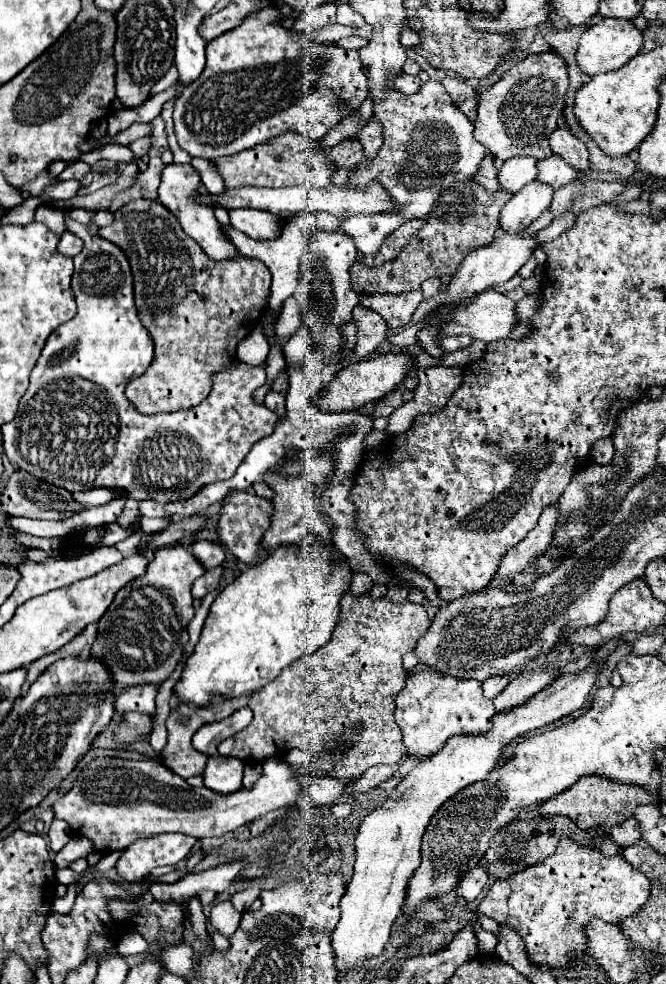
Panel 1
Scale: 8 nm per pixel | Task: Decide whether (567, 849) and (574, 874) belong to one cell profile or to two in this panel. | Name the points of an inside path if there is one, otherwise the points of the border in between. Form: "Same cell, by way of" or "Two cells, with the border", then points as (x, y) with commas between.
Same cell, by way of (569, 862)

